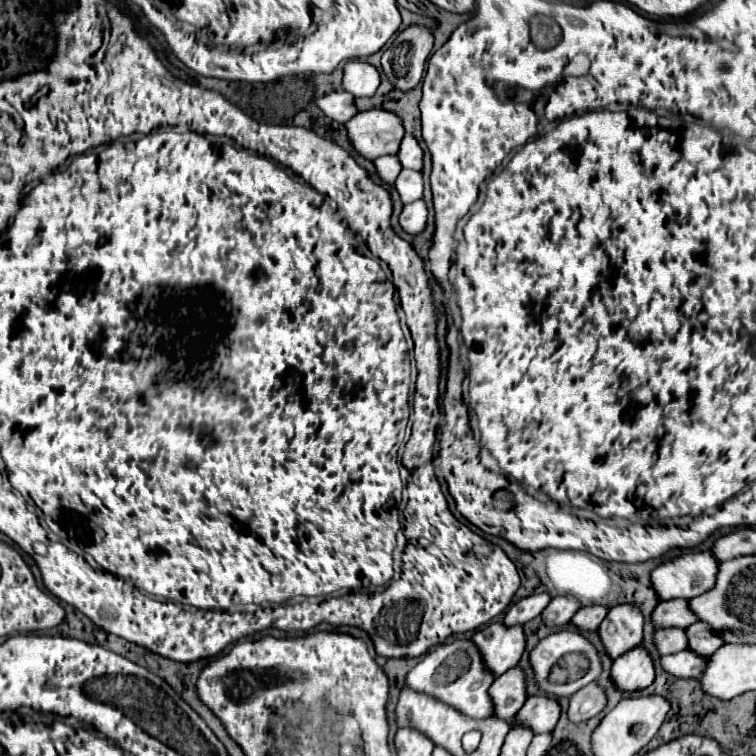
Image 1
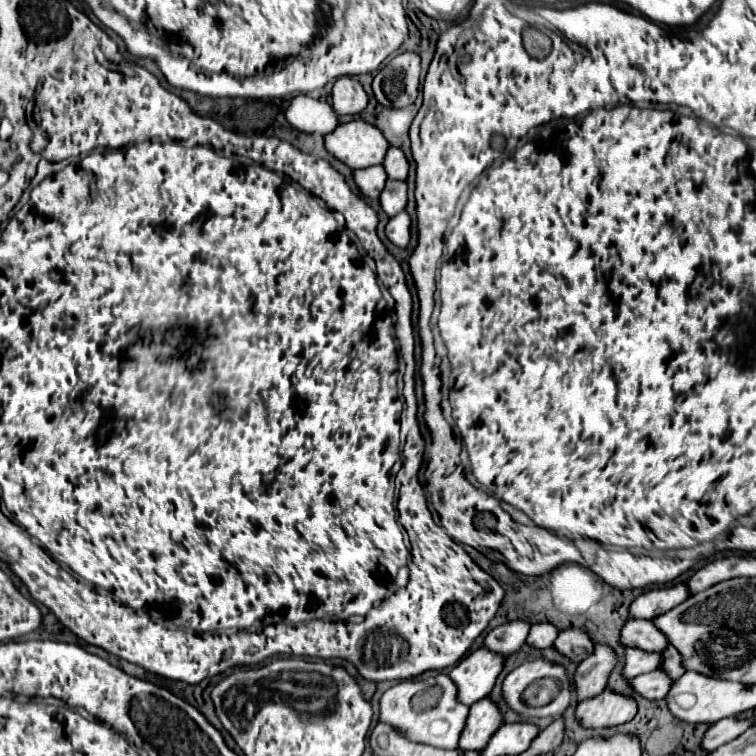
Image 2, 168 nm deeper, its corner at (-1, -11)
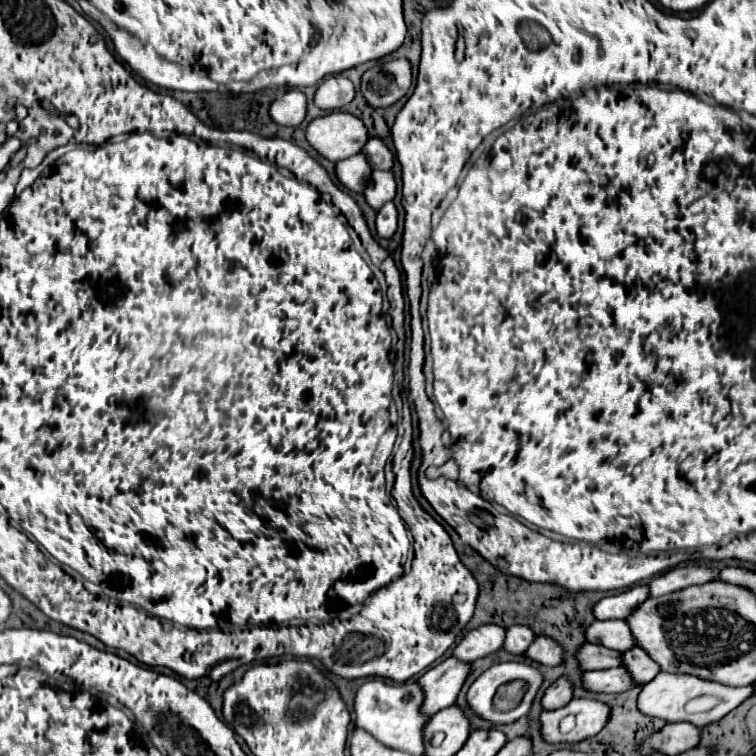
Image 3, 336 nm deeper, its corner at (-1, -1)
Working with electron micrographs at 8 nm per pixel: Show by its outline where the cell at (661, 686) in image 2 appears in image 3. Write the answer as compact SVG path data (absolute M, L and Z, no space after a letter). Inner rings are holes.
M623 667L605 669L605 671L587 671L581 677L583 689L593 693L621 693L635 687L631 675Z

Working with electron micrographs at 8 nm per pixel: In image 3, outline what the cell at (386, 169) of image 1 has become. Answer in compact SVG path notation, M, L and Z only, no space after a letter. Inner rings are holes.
M357 153L357 155L351 155L343 161L337 161L335 163L335 173L337 173L337 179L343 187L347 187L349 191L361 193L365 189L367 181L369 181L371 167L365 161L365 155Z

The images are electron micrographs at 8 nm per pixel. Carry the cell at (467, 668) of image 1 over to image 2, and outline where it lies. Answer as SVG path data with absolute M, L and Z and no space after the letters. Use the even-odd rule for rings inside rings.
M439 671L429 675L427 679L407 679L393 685L381 697L381 715L379 721L393 725L399 733L415 743L425 743L441 749L455 749L459 743L459 735L467 723L467 705L459 703L455 683L447 673ZM425 693L427 695L421 695Z

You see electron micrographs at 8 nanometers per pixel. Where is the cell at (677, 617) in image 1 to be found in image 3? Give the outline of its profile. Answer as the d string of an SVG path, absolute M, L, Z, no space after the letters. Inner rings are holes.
M593 621L585 629L585 641L613 651L627 651L633 647L633 637L625 621Z

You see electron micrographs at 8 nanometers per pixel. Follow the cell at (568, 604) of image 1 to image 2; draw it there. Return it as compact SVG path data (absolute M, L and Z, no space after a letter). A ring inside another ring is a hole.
M535 623L529 631L529 637L527 637L527 643L531 647L537 647L537 649L545 649L545 647L551 647L555 643L559 635L559 629L553 625L553 623Z

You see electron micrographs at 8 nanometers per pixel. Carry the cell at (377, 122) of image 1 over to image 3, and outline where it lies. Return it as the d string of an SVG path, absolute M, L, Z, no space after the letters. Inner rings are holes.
M333 111L313 119L305 129L305 137L321 157L337 163L363 149L367 143L367 129L355 115Z

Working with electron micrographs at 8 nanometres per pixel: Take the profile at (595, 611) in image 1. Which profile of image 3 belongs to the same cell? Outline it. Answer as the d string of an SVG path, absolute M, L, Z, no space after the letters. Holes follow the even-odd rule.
M539 635L531 645L529 649L525 651L525 657L535 661L535 663L541 663L541 665L559 665L563 661L563 651L561 647L549 639L549 637L543 637Z

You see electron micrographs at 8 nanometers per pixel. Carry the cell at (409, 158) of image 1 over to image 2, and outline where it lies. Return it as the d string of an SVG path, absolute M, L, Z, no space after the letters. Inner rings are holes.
M391 147L387 151L383 167L385 167L389 179L407 179L407 175L409 175L409 161L399 147Z

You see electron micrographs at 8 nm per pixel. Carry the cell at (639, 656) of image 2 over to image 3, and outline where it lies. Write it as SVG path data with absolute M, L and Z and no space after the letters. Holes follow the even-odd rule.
M585 643L579 647L575 655L581 671L593 671L593 669L611 669L621 665L621 653L605 649L601 645Z

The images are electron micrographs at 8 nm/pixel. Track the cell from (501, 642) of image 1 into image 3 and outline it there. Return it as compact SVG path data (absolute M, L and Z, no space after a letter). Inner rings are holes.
M455 657L445 659L437 667L429 669L425 675L417 679L417 685L423 689L423 715L435 715L437 711L451 707L455 697L471 671L469 663L461 663Z

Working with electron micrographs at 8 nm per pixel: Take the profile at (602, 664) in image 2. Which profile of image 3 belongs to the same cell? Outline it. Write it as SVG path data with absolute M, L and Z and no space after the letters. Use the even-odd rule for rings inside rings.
M561 677L551 687L547 687L545 695L541 697L541 707L543 711L553 711L567 705L571 699L573 699L573 685L565 677Z

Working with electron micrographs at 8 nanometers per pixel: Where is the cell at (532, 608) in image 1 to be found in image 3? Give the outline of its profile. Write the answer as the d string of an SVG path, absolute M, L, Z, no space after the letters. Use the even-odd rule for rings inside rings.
M481 625L473 631L469 631L461 643L453 649L455 659L463 661L463 663L473 663L481 657L487 657L495 651L499 651L499 647L503 645L503 637L505 637L505 629L499 625Z

